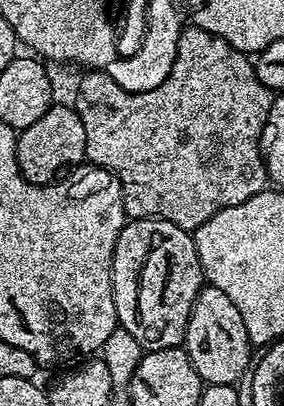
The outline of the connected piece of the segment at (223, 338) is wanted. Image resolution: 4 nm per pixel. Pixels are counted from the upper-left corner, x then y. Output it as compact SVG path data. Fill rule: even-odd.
M212 286L202 287L191 310L183 347L205 384L236 385L241 382L237 380L245 380L251 368L249 355L255 352L254 345L249 343L247 326L243 326L243 314L235 310L235 302L223 290Z

